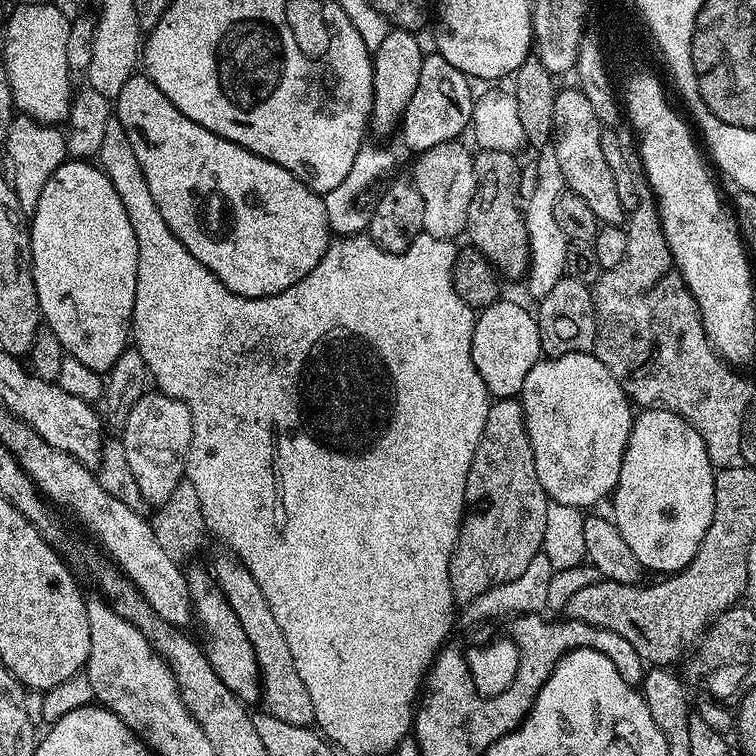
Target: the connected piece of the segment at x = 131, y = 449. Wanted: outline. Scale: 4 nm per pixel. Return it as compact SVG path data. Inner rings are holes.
M149 390L132 409L126 413L125 432L122 441L125 446L123 459L128 462L131 479L141 488L143 499L149 504L164 506L186 476L188 453L192 450L192 436L195 434L192 411L178 397L168 396L159 390Z

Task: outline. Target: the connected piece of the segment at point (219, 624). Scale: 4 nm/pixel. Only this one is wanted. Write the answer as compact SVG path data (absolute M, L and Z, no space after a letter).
M207 567L191 569L188 572L188 585L192 591L192 604L195 615L201 620L212 649L207 649L208 661L212 663L213 670L220 675L220 680L241 701L259 701L262 696L262 676L258 671L256 653L252 650L252 643L248 635L242 630L240 619L228 602L223 589L214 579Z

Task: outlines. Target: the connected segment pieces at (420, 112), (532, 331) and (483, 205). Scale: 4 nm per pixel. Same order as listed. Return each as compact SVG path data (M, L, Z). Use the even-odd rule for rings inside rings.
M439 54L425 55L421 62L417 88L409 100L402 117L404 126L404 144L413 154L442 146L451 140L459 141L463 132L469 131L472 123L474 95L469 77L456 69Z
M500 298L477 315L471 354L491 397L513 399L524 388L526 376L542 356L537 317L520 304Z
M481 149L475 153L475 172L477 174L477 187L469 208L467 235L470 234L471 245L481 251L487 261L494 265L504 276L520 279L527 273L530 262L530 248L528 231L525 228L523 211L518 202L520 188L522 186L522 172L517 162L518 159L508 151Z

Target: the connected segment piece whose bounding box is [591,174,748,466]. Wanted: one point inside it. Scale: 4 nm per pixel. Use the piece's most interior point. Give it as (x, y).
(643, 307)

